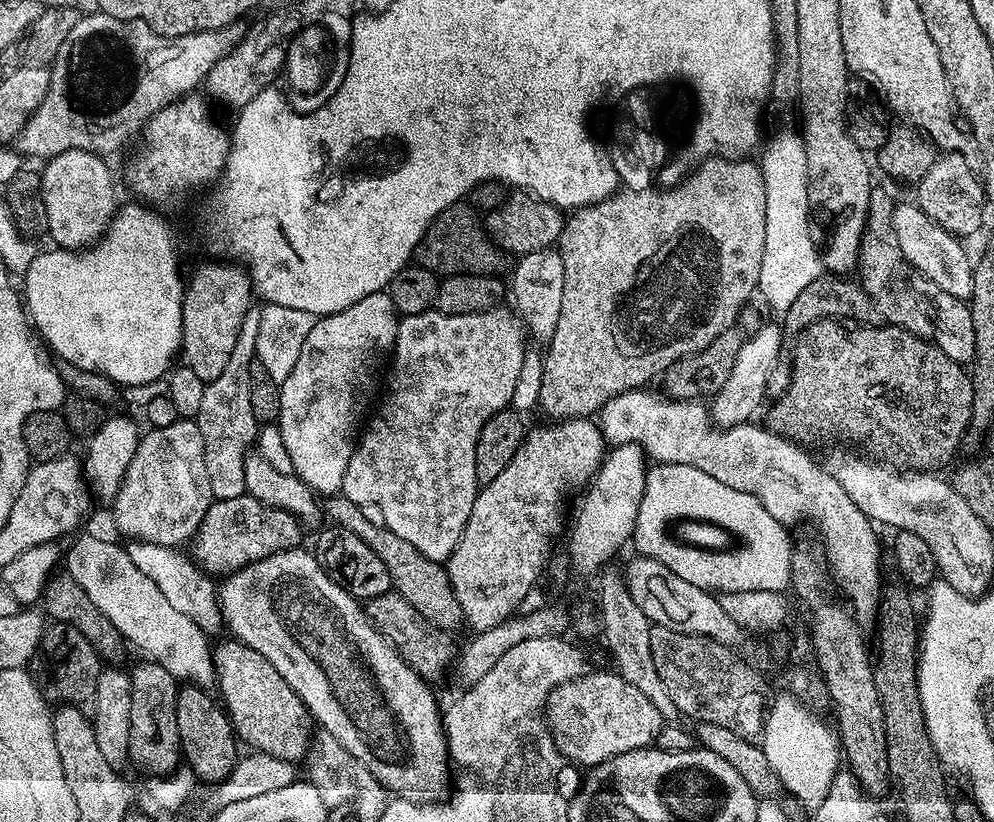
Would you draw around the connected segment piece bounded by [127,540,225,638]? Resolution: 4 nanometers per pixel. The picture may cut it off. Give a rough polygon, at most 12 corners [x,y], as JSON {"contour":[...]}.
{"contour":[[145,540],[130,562],[205,636],[221,635],[217,585],[189,553]]}

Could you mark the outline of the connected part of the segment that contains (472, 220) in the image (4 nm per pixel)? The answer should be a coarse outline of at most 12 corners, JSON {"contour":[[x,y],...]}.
{"contour":[[471,203],[433,218],[415,250],[440,278],[499,277],[506,256]]}

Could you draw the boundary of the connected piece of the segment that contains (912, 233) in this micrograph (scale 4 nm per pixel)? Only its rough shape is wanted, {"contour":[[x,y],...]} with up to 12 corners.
{"contour":[[897,203],[909,265],[954,298],[972,299],[973,261],[921,205]]}

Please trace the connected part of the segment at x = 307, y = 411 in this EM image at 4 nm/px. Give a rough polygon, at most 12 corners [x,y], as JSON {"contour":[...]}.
{"contour":[[387,291],[317,319],[280,385],[282,442],[316,494],[343,489]]}

